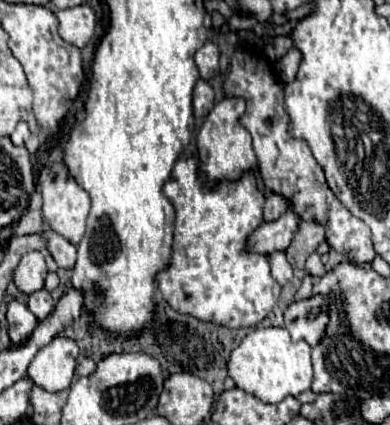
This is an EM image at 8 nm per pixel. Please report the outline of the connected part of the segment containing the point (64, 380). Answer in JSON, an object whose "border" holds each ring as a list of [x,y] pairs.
{"border":[[[54,338],[34,356],[28,376],[36,386],[48,392],[60,392],[72,384],[78,354],[80,350],[72,338]]]}

